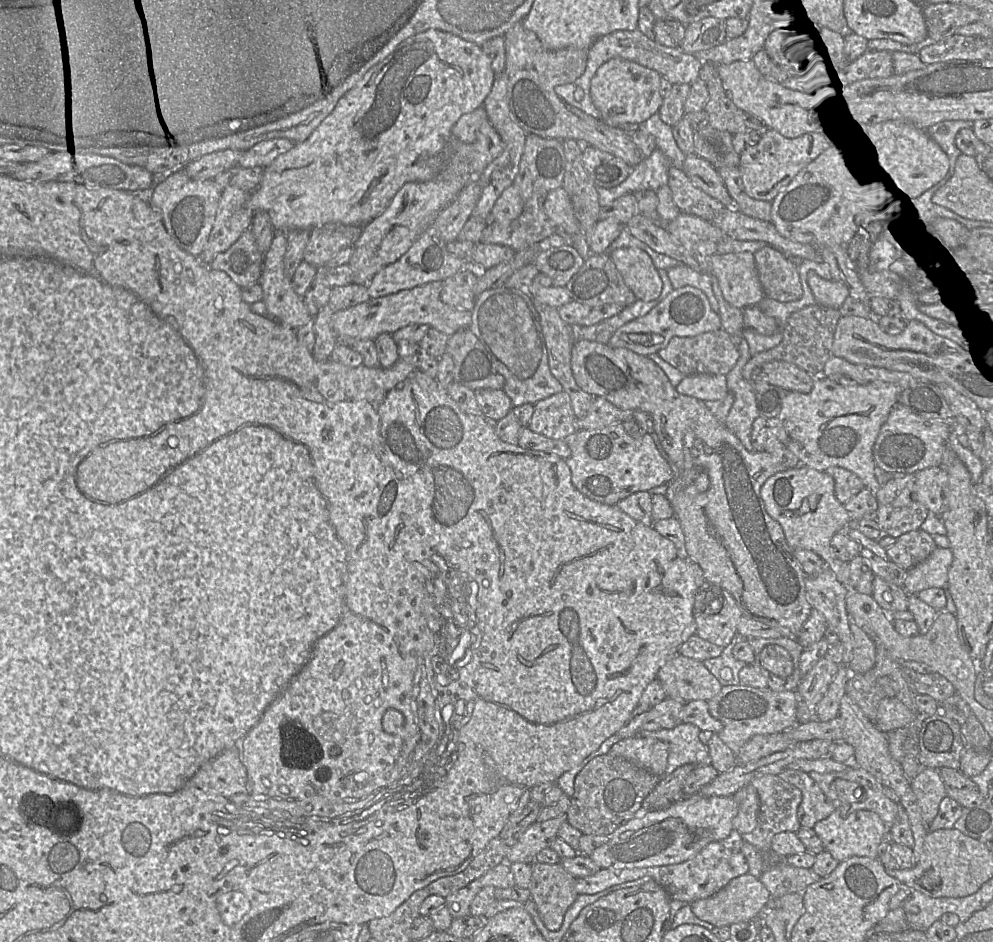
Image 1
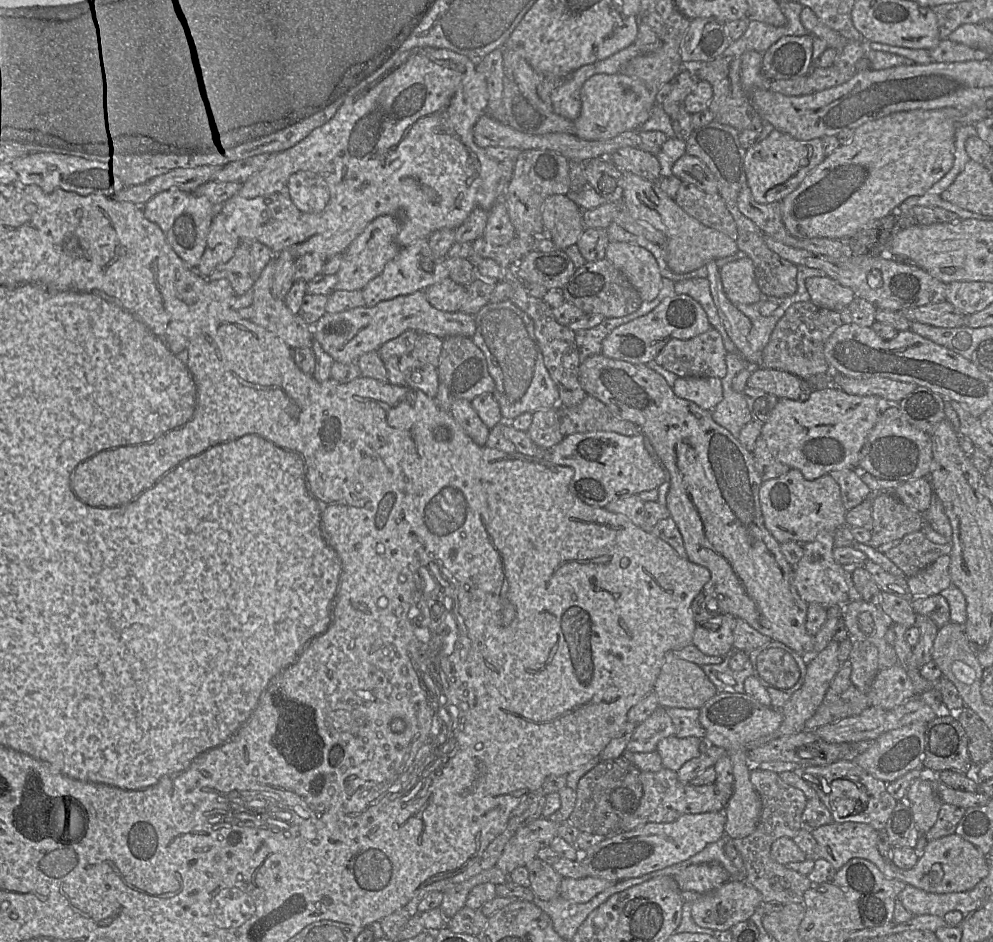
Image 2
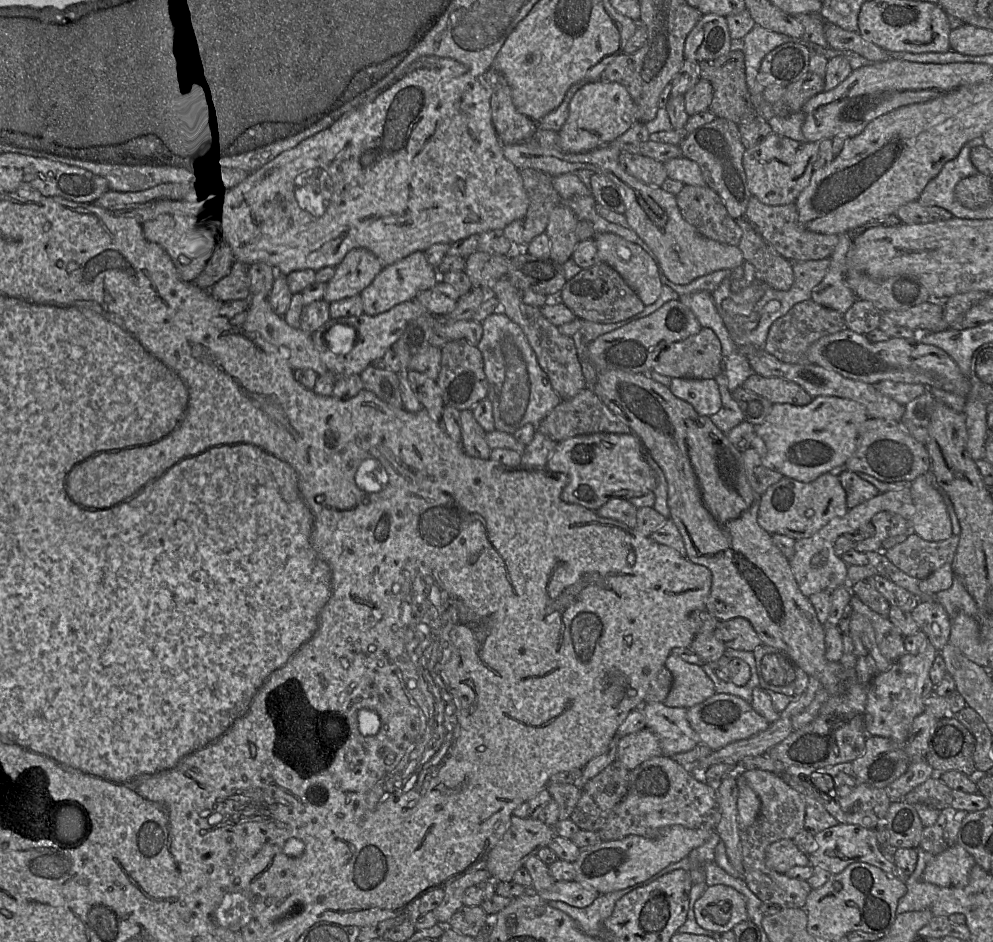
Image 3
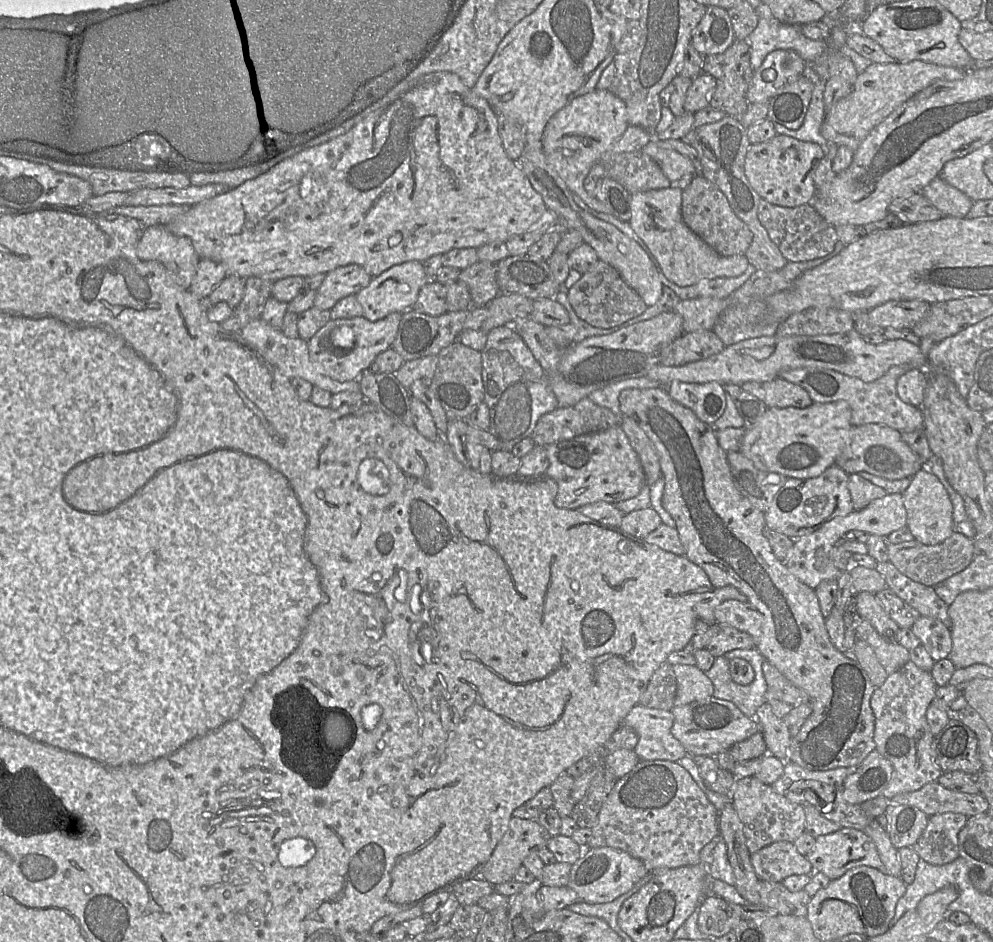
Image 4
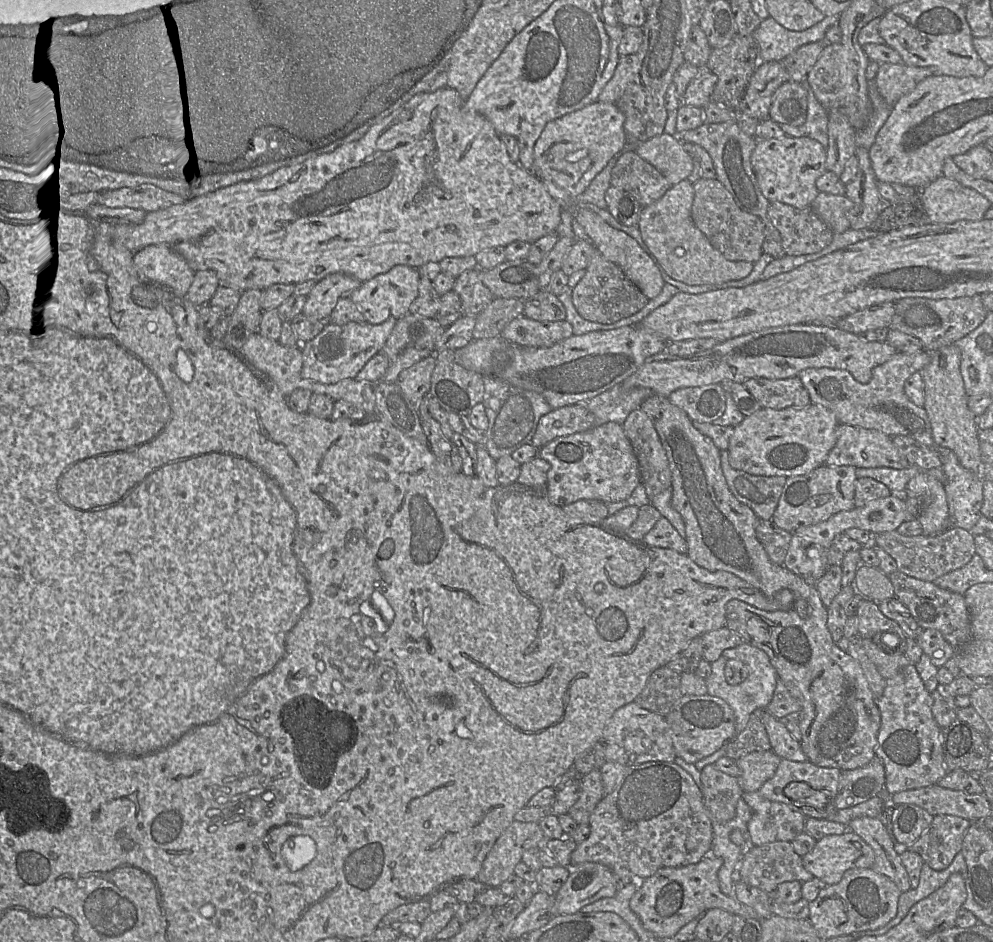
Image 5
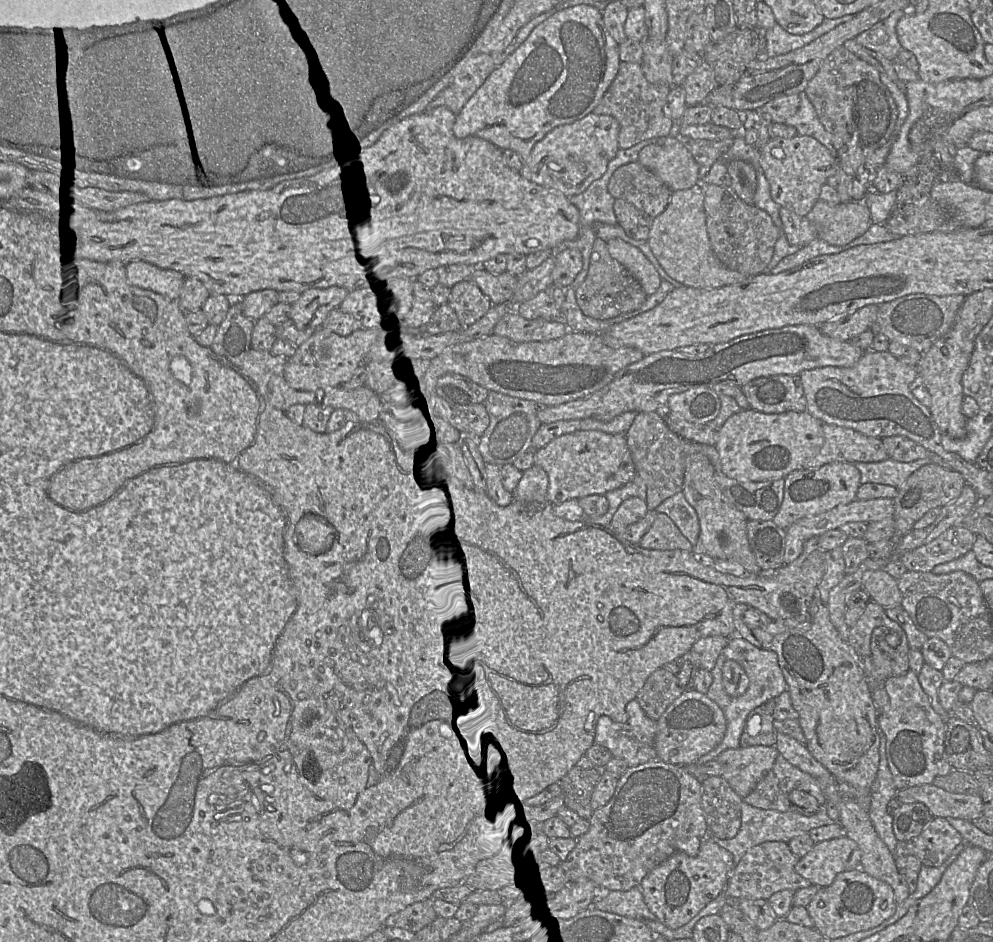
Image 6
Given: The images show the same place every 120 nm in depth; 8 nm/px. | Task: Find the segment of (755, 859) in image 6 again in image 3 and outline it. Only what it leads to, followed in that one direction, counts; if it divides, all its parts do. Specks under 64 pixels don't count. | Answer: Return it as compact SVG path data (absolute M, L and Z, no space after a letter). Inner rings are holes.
M782 839L770 844L765 852L766 866L780 874L785 874L794 866L811 864L810 855L801 852L792 839Z

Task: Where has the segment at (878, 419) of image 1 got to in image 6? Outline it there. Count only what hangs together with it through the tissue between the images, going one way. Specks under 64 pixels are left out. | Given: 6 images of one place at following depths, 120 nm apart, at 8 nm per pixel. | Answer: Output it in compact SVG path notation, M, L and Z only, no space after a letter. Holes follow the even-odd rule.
M751 408L741 410L717 431L714 447L720 457L721 470L726 476L740 481L785 478L820 451L824 443L822 424L808 411L766 414Z

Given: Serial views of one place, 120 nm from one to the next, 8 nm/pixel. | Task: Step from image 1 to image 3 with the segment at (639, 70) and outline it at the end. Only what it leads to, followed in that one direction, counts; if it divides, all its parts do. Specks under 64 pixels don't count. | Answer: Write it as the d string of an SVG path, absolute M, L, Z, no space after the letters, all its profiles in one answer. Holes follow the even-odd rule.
M586 82L569 103L566 122L558 131L558 145L565 153L585 153L616 140L637 121L637 107L624 86L616 82Z

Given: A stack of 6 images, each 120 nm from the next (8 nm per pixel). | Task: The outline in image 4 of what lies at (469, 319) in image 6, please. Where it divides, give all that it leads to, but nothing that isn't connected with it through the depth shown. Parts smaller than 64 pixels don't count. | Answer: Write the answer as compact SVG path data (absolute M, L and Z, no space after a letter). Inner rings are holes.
M477 261L461 270L458 280L468 287L472 308L487 305L500 294L496 271L497 263L488 261Z

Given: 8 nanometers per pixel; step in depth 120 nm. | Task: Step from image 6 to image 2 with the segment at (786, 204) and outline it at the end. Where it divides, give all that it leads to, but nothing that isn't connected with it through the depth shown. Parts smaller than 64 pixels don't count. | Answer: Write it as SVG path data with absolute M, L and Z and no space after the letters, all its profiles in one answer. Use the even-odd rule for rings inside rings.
M774 129L760 143L746 149L744 170L747 186L758 203L781 202L825 157L820 138L798 140L787 133Z

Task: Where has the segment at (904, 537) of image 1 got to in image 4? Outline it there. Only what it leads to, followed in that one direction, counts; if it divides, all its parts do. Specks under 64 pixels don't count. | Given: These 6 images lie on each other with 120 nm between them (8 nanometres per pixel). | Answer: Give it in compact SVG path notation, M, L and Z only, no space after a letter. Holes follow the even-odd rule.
M953 532L943 542L926 545L913 539L898 544L887 543L889 561L906 577L926 586L935 587L964 570L977 554L974 541L965 535Z

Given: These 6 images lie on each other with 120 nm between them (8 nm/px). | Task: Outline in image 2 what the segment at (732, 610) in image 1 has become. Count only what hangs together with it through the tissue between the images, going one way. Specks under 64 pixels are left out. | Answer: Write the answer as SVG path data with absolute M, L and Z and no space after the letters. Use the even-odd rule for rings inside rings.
M724 614L716 630L697 625L692 643L704 654L725 657L733 648L736 617Z

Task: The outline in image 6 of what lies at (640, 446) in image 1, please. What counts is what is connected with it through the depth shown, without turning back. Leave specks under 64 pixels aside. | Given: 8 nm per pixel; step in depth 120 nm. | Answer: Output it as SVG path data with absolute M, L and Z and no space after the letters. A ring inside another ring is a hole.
M579 430L553 439L546 446L534 451L534 464L542 467L548 475L546 500L553 506L592 494L604 495L630 482L636 475L626 437L600 430Z

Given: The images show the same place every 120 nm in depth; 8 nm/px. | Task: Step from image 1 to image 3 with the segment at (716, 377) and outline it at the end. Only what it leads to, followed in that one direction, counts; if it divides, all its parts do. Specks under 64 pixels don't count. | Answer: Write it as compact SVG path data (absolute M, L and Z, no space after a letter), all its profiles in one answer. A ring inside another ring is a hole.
M671 378L669 389L674 396L691 404L703 416L717 413L722 406L719 385L714 378Z

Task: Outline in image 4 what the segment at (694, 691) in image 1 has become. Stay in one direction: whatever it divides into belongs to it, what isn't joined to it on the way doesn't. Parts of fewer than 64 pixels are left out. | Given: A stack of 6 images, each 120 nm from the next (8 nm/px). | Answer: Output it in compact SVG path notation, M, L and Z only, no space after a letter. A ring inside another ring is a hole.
M675 664L673 670L677 679L674 706L683 706L713 696L713 683L697 665Z

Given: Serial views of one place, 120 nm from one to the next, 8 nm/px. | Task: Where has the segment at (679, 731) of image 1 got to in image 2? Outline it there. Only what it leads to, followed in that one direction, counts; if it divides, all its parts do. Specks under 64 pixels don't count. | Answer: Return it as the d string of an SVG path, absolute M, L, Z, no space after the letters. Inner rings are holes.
M666 737L657 744L656 751L662 759L664 768L677 772L687 761L699 757L700 740L697 737Z

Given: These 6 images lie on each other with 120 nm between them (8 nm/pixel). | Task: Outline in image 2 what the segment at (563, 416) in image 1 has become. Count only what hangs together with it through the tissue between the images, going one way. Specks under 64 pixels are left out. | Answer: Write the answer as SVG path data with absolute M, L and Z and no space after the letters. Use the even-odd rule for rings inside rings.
M558 407L533 412L528 435L535 444L545 450L551 450L561 442L565 436L560 431Z

